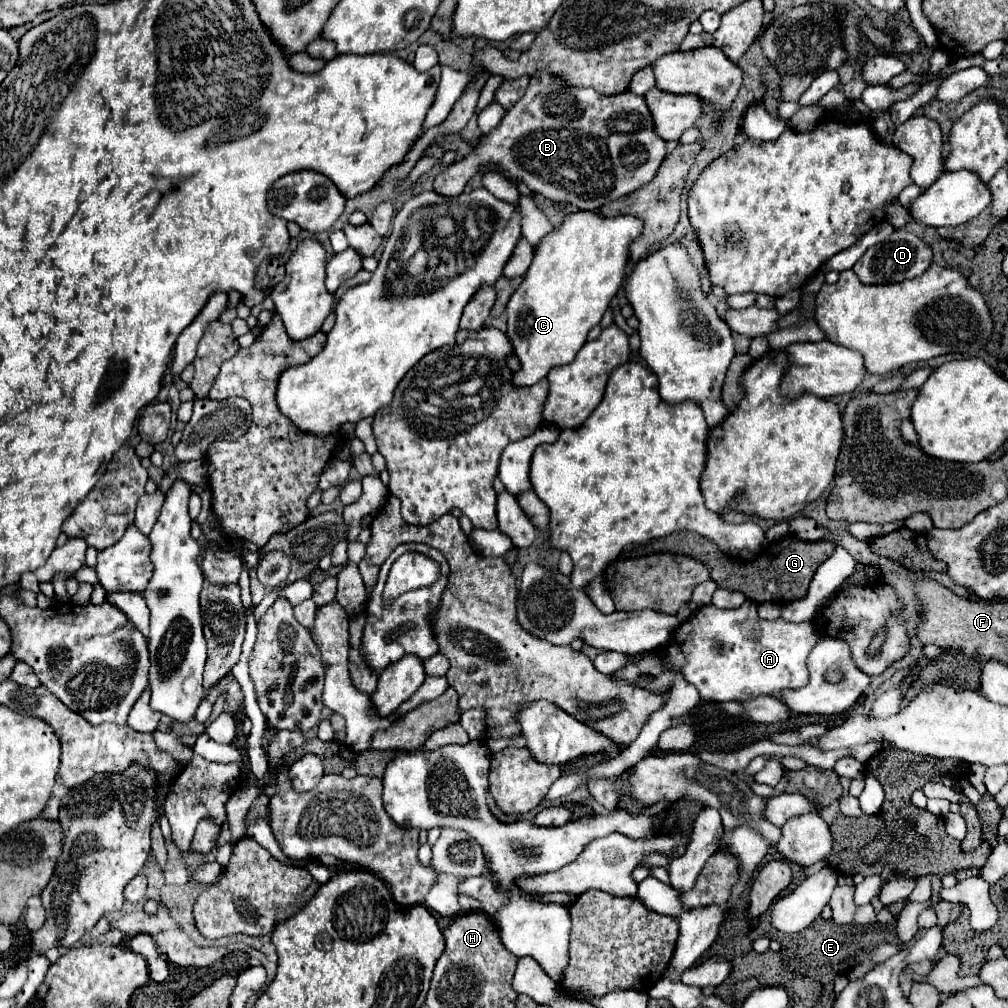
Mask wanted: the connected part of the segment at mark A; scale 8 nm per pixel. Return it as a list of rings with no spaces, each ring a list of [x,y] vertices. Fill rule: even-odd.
[[[746,600],[740,608],[720,609],[716,606],[702,606],[694,616],[690,616],[686,622],[680,624],[672,640],[664,646],[664,656],[668,658],[668,670],[662,666],[654,666],[654,658],[644,658],[638,664],[630,664],[618,672],[614,672],[616,678],[624,678],[630,682],[636,682],[642,674],[652,676],[652,684],[646,684],[652,692],[669,693],[674,683],[675,672],[682,672],[684,678],[694,684],[704,700],[710,702],[728,702],[728,700],[750,700],[760,694],[776,694],[784,688],[800,688],[808,682],[808,672],[806,672],[806,658],[808,652],[812,650],[812,644],[816,644],[816,628],[812,622],[784,622],[784,620],[762,620],[756,614],[756,602]],[[714,642],[722,642],[724,650],[718,652],[714,648]]]

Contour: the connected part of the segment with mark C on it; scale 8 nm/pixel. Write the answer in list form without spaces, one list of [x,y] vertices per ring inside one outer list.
[[[578,210],[568,212],[562,224],[540,240],[534,260],[506,308],[508,338],[522,364],[512,378],[516,386],[532,386],[550,368],[574,360],[586,342],[586,334],[600,322],[612,298],[622,288],[630,244],[642,230],[644,222],[636,216],[606,218],[600,212]]]

